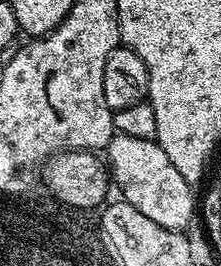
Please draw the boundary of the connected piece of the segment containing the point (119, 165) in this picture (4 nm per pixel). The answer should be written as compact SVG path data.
M115 133L106 149L106 162L111 179L122 190L123 201L132 204L148 220L169 230L185 231L193 216L195 219L196 198L194 202L191 183L173 167L155 139Z

